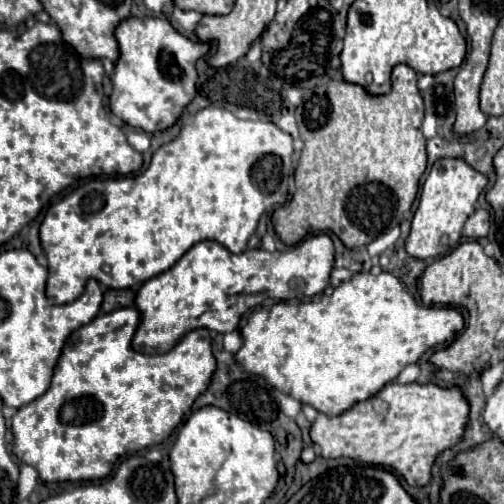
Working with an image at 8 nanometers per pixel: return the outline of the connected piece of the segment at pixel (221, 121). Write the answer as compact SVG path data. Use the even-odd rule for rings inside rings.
M203 108L203 110L199 110L193 116L193 122L183 126L175 140L171 140L171 142L167 142L167 144L163 144L155 150L151 164L145 172L135 174L135 176L123 176L123 178L93 178L93 180L77 186L73 192L69 192L67 196L63 196L61 200L57 200L55 204L51 204L47 208L45 218L41 222L41 228L39 228L39 234L41 234L41 246L43 246L45 256L49 260L49 278L47 278L45 294L47 294L47 300L51 304L73 302L85 290L85 282L89 278L95 278L97 282L101 282L107 288L129 288L129 286L141 284L141 282L165 272L165 270L169 270L193 244L197 244L201 240L215 240L235 254L245 252L247 242L249 242L251 234L255 232L261 214L265 210L269 210L271 206L283 204L287 200L287 174L289 174L287 164L291 164L291 156L293 156L293 138L291 138L291 134L279 130L273 122L241 120L241 118L237 118L238 114L236 113L225 110L225 108Z

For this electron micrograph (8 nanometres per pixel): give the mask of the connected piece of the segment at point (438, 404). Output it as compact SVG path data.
M389 382L383 386L375 396L357 402L349 410L341 412L339 416L327 416L317 414L315 422L311 424L311 440L321 448L323 458L353 458L371 466L381 466L387 470L395 470L405 478L409 486L425 486L429 482L431 466L439 452L453 446L457 440L461 440L463 426L467 424L469 404L465 404L465 398L459 388L439 388L435 384L421 386L417 382L411 384L393 384Z

